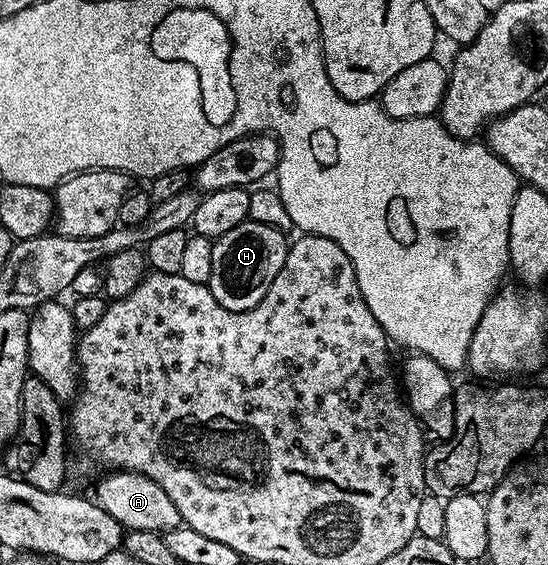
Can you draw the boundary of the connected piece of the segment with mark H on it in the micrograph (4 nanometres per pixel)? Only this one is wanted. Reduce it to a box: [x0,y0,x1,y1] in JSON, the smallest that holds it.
[208,218,287,310]

